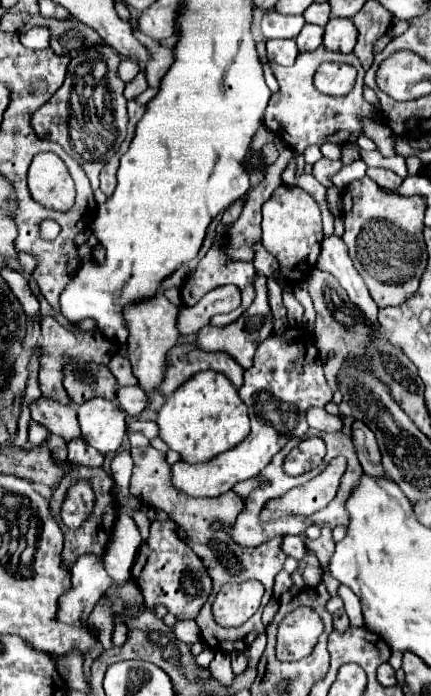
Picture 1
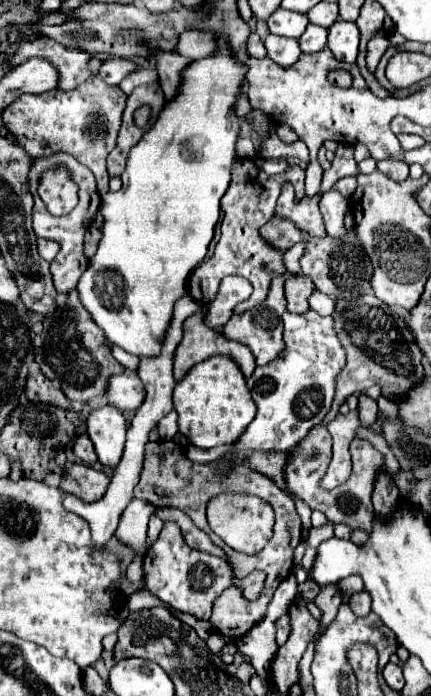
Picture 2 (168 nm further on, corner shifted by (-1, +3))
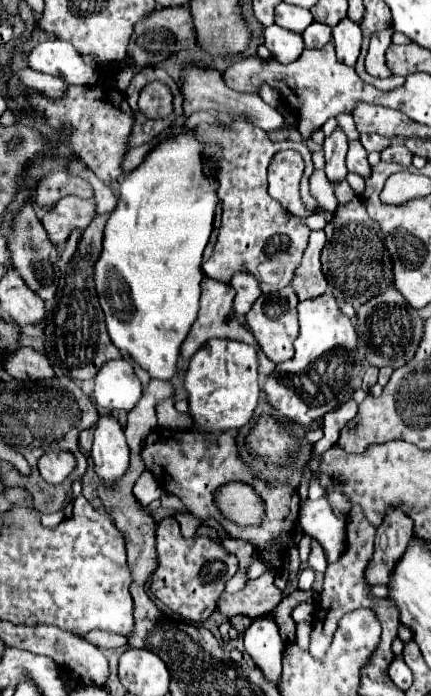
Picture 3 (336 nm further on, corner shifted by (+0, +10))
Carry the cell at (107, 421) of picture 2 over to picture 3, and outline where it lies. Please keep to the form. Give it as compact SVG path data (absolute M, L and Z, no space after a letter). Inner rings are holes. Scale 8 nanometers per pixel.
M100 415L94 431L94 445L90 451L94 469L104 483L114 483L130 463L124 429L114 415Z

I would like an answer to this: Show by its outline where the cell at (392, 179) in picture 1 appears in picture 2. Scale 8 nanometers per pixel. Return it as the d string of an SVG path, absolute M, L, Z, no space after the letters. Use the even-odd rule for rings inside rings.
M379 160L377 168L383 174L391 176L393 180L405 180L405 178L409 178L409 166L405 162L401 162L401 160Z

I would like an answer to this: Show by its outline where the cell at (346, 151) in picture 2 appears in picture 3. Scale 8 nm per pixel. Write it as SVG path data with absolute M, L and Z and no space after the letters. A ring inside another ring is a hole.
M348 141L348 155L346 155L346 167L348 171L354 171L362 177L370 173L370 165L366 161L366 149L360 141Z

